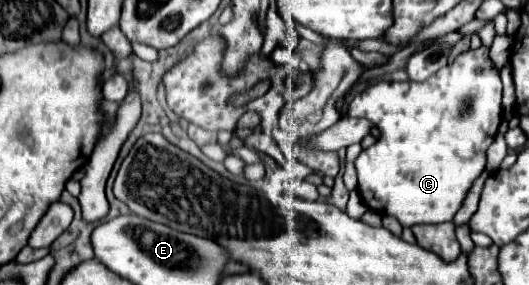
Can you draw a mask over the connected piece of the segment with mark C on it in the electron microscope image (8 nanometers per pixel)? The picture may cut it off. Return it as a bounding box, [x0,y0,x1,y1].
[349,46,503,226]

